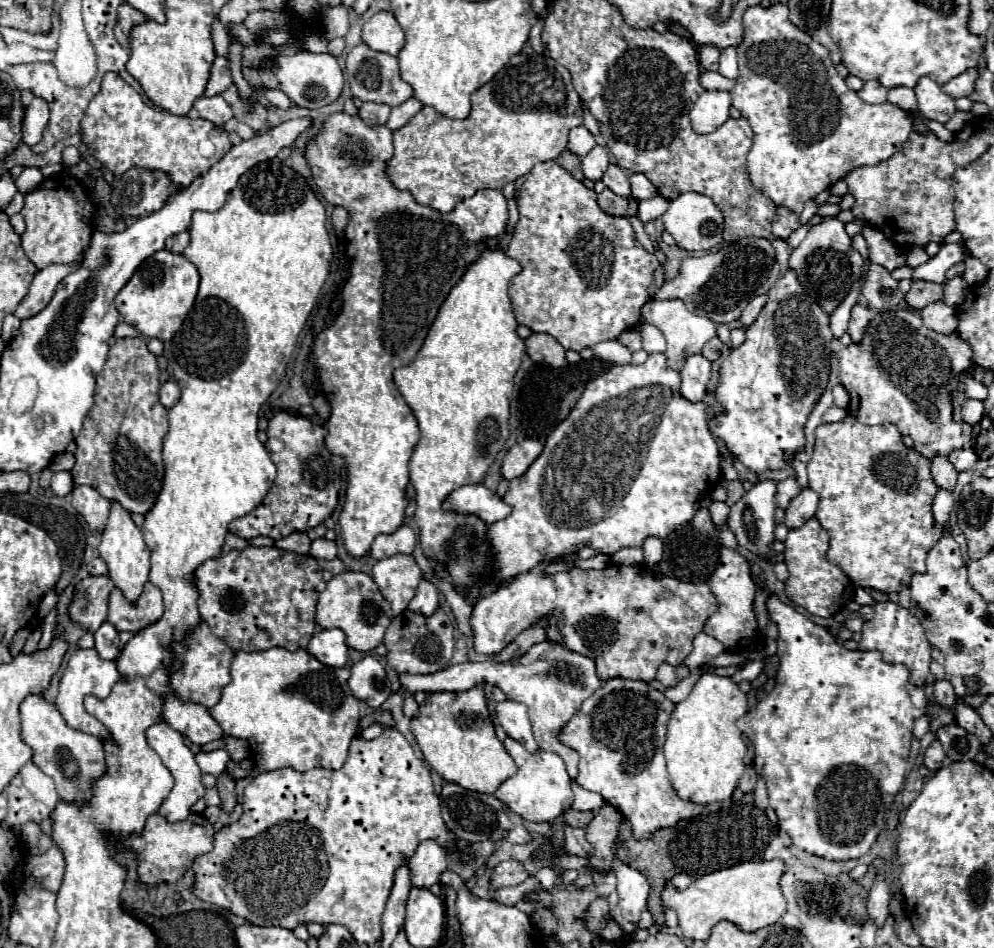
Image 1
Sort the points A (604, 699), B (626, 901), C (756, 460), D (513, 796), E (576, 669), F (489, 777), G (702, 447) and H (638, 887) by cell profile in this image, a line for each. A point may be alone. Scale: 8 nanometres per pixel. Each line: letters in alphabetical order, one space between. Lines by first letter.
A
B H
C
D
E
F
G

